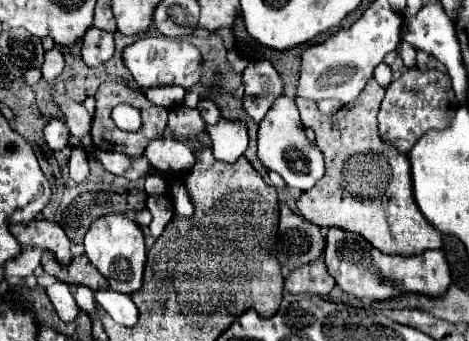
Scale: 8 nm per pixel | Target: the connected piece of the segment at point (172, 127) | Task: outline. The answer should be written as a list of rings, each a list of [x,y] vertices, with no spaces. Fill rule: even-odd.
[[[187,105],[173,107],[169,111],[169,131],[177,139],[187,139],[187,137],[199,137],[205,133],[205,121],[201,119],[201,113],[197,109],[189,109]]]

